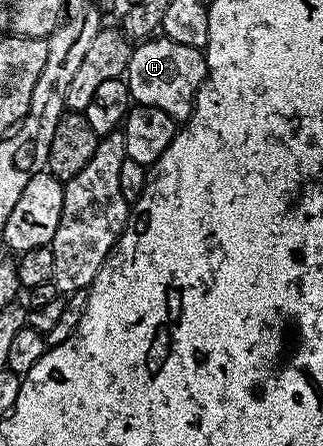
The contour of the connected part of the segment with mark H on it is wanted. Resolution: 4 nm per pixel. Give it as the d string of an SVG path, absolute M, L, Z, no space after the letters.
M165 36L147 38L131 49L124 77L130 87L130 97L137 105L160 108L160 112L168 112L175 123L182 124L193 112L194 97L206 78L206 55L202 50L176 44L176 40Z

